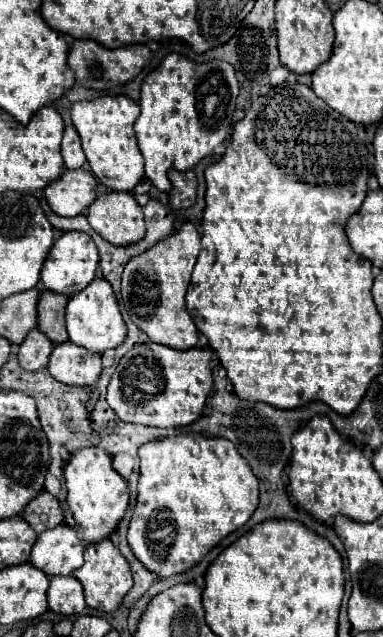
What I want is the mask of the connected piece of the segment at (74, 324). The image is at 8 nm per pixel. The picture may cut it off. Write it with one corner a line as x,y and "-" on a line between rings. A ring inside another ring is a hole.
95,278
87,288
83,288
83,292
77,292
75,296
69,298
65,308
65,322
67,322
69,340
73,344
79,344
99,354
103,354
107,348
117,348
125,340
125,332
127,332
113,288
103,278

